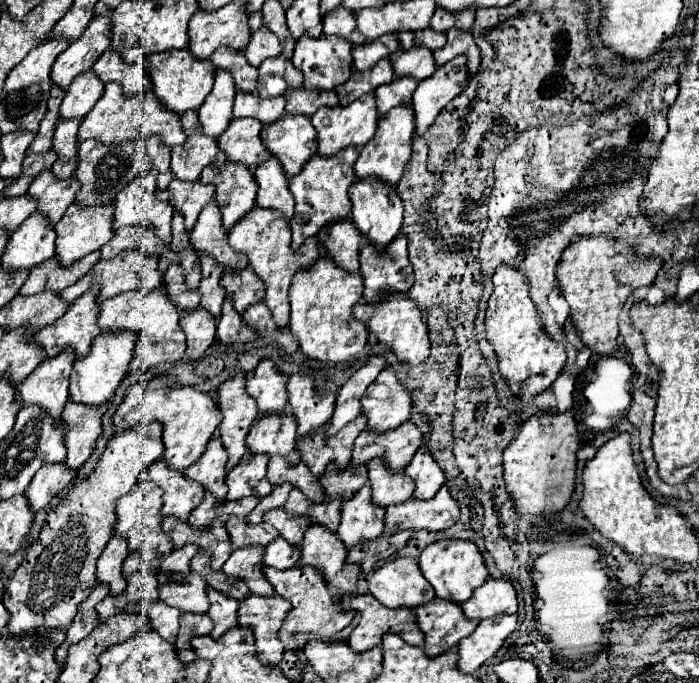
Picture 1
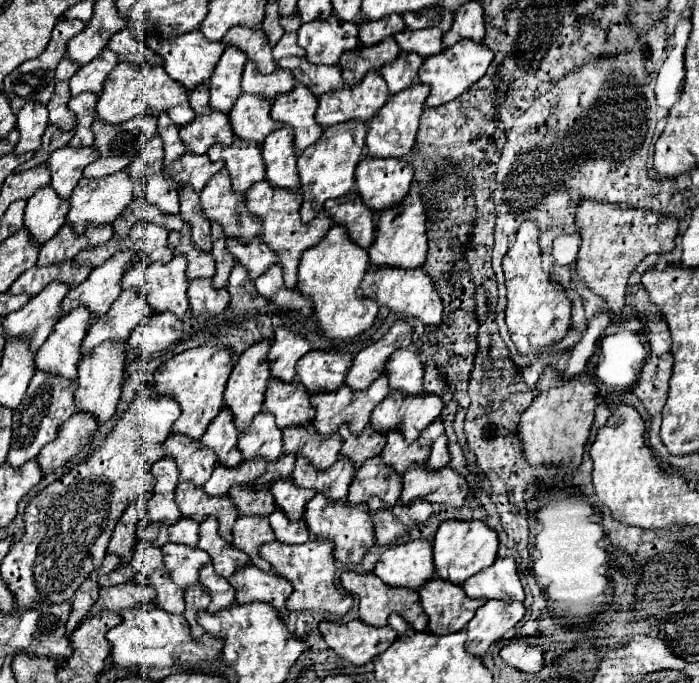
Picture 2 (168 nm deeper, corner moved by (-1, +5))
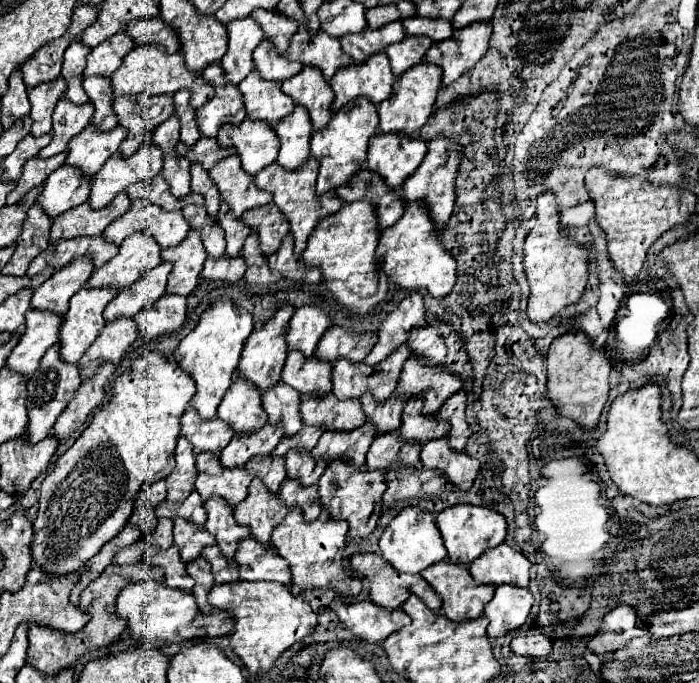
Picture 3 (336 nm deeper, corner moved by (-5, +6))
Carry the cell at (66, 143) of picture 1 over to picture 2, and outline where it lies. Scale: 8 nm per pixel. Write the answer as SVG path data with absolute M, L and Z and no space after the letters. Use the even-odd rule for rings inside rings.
M78 94L70 100L70 110L76 114L76 134L70 140L70 146L92 146L92 122L96 118L96 98L98 94Z

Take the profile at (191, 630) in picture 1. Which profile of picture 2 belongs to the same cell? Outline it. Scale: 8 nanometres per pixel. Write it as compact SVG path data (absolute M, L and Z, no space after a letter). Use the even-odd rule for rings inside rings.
M196 584L196 586L188 586L188 590L184 590L184 600L186 600L186 618L196 618L198 610L206 610L210 604L210 598L204 590L204 586Z

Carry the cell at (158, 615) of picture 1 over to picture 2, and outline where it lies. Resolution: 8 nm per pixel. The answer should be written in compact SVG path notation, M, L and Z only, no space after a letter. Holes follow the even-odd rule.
M164 568L154 570L146 578L156 590L156 604L160 608L164 608L168 612L174 612L174 614L180 614L184 610L182 590L172 582L172 578L168 578L168 570L164 570Z

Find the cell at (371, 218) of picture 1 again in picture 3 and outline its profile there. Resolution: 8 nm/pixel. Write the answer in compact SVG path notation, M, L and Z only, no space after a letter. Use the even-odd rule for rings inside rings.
M376 133L370 139L366 167L378 173L390 189L400 189L422 163L426 149L424 139L404 141L404 137L380 137Z

